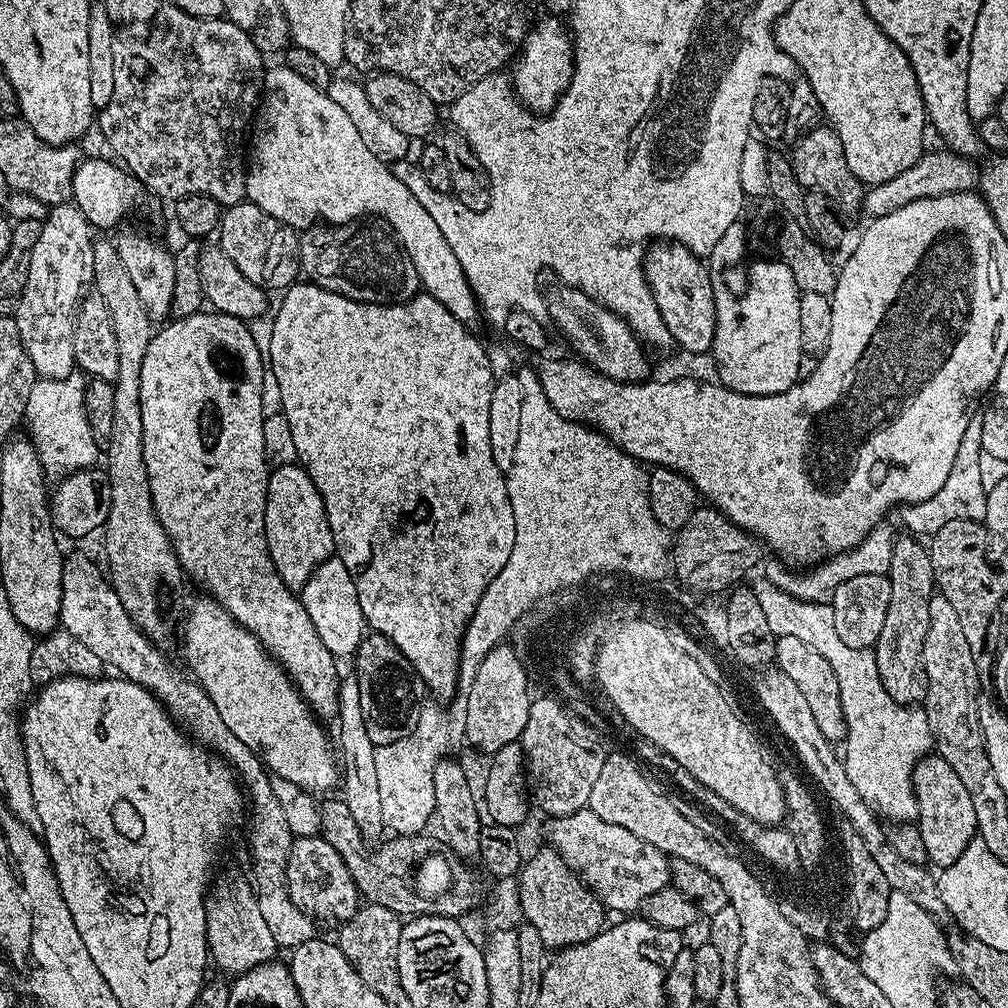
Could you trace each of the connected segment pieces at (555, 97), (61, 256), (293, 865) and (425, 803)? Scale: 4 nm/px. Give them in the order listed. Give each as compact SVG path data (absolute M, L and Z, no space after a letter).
M548 18L552 20L535 21L534 27L524 38L524 43L518 52L516 64L516 80L514 76L514 92L521 104L525 108L532 109L537 114L547 114L551 112L552 107L558 103L560 96L568 88L572 81L572 42L570 32L567 27L559 24L559 19Z
M65 202L55 205L41 223L34 250L30 250L26 286L14 309L22 346L26 346L26 354L30 354L30 362L34 362L34 370L39 379L61 380L76 368L76 309L93 287L93 278L93 229L75 204Z
M319 834L293 839L290 856L286 862L286 882L294 906L298 906L298 910L305 912L314 922L333 920L333 925L339 926L346 923L362 906L362 897L356 889L354 878L350 878L350 870L346 870L346 862L340 857L338 850L334 850L334 846L330 846L330 842L326 842Z
M421 722L406 738L398 738L398 742L381 744L374 754L375 773L378 774L379 800L382 801L382 818L384 827L389 833L397 836L415 836L423 833L424 828L433 819L436 810L434 798L434 766L447 752L452 740L448 737L448 728L444 724L427 724Z

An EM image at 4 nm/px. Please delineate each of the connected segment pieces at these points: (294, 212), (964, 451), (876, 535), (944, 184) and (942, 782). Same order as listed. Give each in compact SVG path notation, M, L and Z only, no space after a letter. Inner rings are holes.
M277 64L277 68L269 67L265 71L262 99L250 132L250 159L244 177L247 203L266 210L270 218L278 218L278 222L297 230L310 228L319 220L329 224L349 224L361 218L384 220L394 230L406 254L410 254L418 270L421 289L442 302L442 306L446 306L446 310L450 310L456 320L471 325L472 319L478 316L476 295L472 293L470 282L462 270L462 262L458 262L454 250L450 250L450 242L442 238L442 230L438 230L434 218L430 218L422 202L418 202L418 198L414 198L414 194L410 194L402 182L398 182L391 167L363 141L349 114L333 101L325 89L310 86L306 78L294 74L287 64Z
M973 411L967 420L966 434L962 436L958 453L954 458L954 465L950 469L950 476L942 489L933 498L920 503L907 504L902 509L902 520L911 535L930 538L938 530L952 521L978 521L982 522L986 514L987 491L982 486L982 474L979 473L979 463L983 456L982 448L982 418L983 411Z
M880 526L873 528L872 533L861 544L854 545L848 552L840 552L836 556L829 556L819 561L815 566L809 567L812 568L809 572L791 572L788 569L791 567L780 558L765 559L762 564L762 569L764 568L763 579L767 583L786 590L786 594L799 600L831 601L834 590L839 586L841 580L858 578L858 574L878 574L885 571L886 540L884 544L882 529L883 527Z
M939 150L940 152L925 151L923 156L914 162L907 170L902 170L902 174L894 174L881 184L871 185L865 191L862 205L863 215L877 220L886 214L894 214L894 210L902 210L902 206L910 206L910 202L918 202L922 198L938 198L942 194L954 194L955 192L971 192L977 185L977 177L972 176L968 169L969 161L957 152Z
M938 754L924 756L912 772L912 795L916 797L916 820L922 846L926 846L927 863L937 864L941 870L962 860L970 842L977 839L976 819L970 793L962 786L962 778L954 774L954 766Z

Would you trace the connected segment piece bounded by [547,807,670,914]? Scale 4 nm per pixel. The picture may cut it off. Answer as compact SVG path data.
M589 808L549 819L547 823L547 843L579 874L581 882L604 903L609 913L632 914L658 890L669 887L670 860L658 846L650 846L638 834L598 818Z

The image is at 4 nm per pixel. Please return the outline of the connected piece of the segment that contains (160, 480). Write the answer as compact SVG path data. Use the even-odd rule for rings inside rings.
M201 310L184 319L173 319L171 323L165 323L163 325L165 328L161 332L159 329L153 335L150 346L146 350L146 358L142 358L142 382L140 383L142 412L148 412L148 416L152 416L152 428L148 428L146 470L152 491L152 501L156 507L156 516L160 519L168 537L172 539L172 549L180 558L181 569L185 573L189 572L198 583L204 584L203 591L213 600L217 600L243 628L250 630L254 638L258 638L260 645L283 666L288 677L317 717L324 722L328 722L328 719L331 721L339 710L339 688L342 676L340 672L336 673L337 657L332 656L330 650L326 650L326 646L322 646L322 638L318 638L318 630L314 630L314 622L310 622L310 614L306 614L304 603L300 601L299 595L288 588L286 582L282 582L282 578L278 578L274 562L266 546L266 490L270 461L264 453L263 446L265 416L262 412L262 357L254 346L254 338L250 338L247 323L236 316L228 316L224 312ZM152 440L184 440L184 452L176 448L176 460L156 460L156 456L152 456Z

